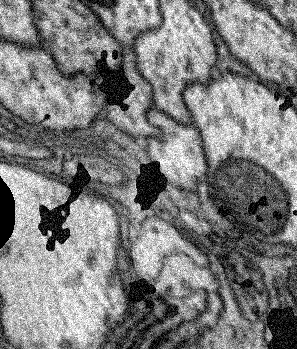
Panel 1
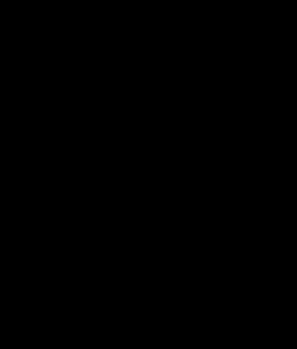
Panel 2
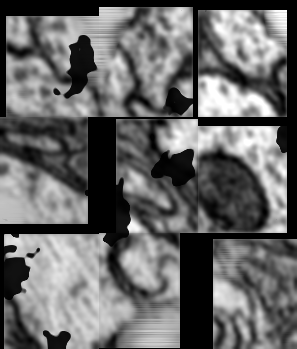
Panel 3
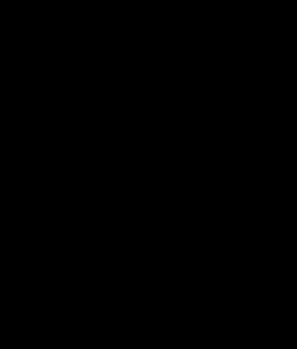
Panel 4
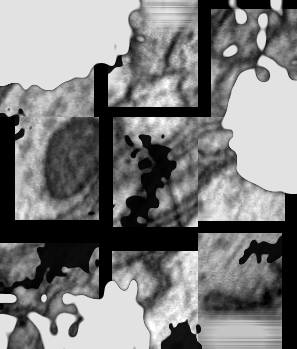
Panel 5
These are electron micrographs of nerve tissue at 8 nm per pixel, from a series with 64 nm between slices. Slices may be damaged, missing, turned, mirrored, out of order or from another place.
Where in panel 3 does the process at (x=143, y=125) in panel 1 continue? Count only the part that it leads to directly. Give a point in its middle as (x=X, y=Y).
(x=110, y=83)

